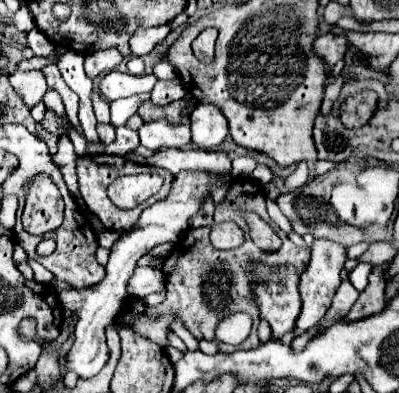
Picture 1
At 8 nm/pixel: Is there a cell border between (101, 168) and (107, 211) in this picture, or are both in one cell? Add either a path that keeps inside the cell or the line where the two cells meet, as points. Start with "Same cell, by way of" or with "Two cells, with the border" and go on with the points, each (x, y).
Same cell, by way of (98, 178), (101, 206)

